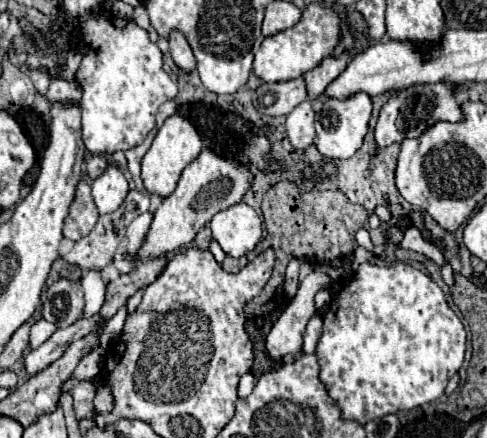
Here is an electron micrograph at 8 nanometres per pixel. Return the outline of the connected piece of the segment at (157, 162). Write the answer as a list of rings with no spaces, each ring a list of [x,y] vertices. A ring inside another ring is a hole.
[[[180,114],[168,116],[164,126],[158,130],[150,150],[142,158],[142,182],[144,182],[144,188],[150,194],[158,194],[162,198],[170,196],[174,192],[176,184],[178,184],[178,178],[180,178],[182,170],[202,152],[202,148],[204,148],[202,136],[200,136],[200,132],[196,132],[196,126],[188,118],[184,118]]]

